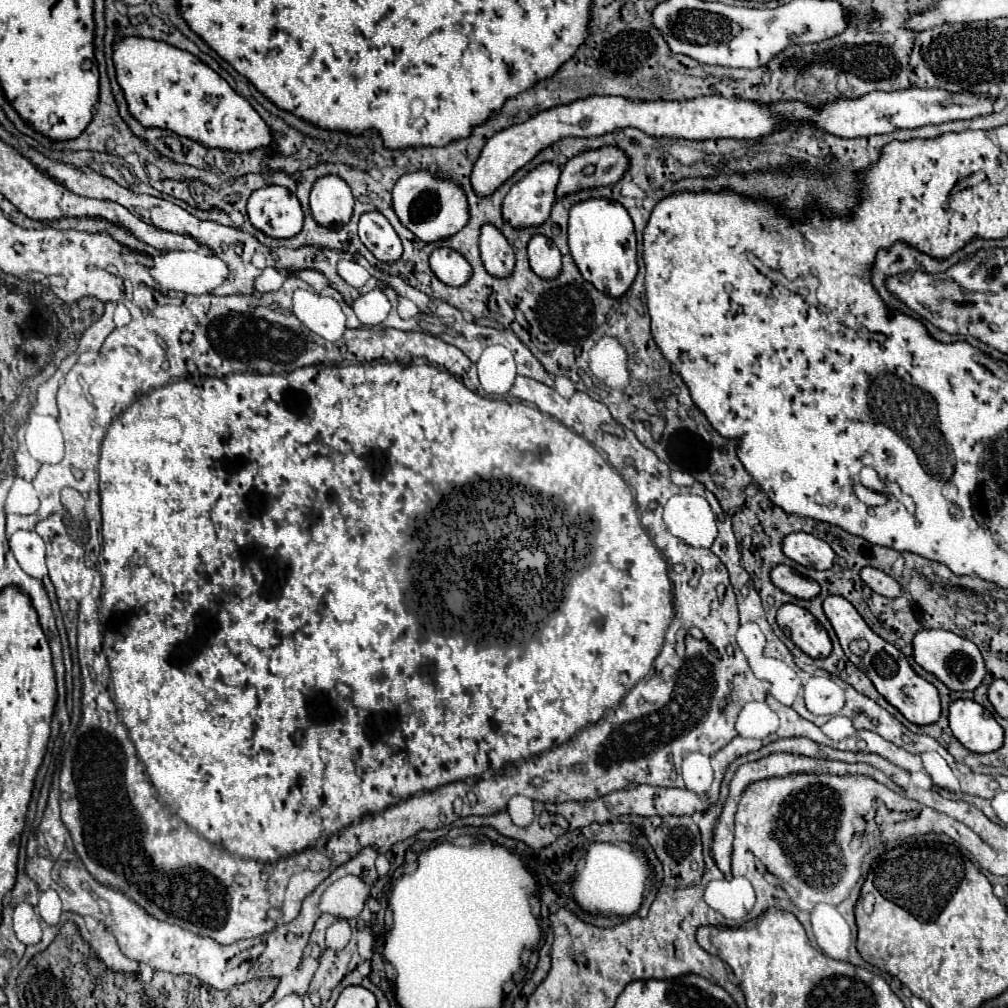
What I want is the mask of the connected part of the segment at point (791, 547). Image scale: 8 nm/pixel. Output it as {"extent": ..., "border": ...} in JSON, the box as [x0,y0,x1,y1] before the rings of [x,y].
{"extent":[783,533,835,569],"border":[[[789,533],[783,539],[783,553],[809,569],[829,569],[835,559],[833,549],[809,533]]]}

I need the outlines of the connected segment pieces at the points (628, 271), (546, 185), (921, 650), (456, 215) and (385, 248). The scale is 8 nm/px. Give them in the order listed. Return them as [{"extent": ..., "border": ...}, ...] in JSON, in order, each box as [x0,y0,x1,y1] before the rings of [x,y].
[{"extent":[569,199,637,297],"border":[[[587,199],[571,207],[569,213],[569,249],[581,275],[601,293],[623,297],[637,275],[635,233],[629,213],[617,201]]]},{"extent":[503,163,561,229],"border":[[[543,163],[527,173],[503,199],[503,219],[513,229],[539,227],[549,219],[555,203],[555,187],[561,169],[555,163]]]},{"extent":[913,629,985,691],"border":[[[941,629],[919,631],[913,639],[913,657],[925,671],[935,675],[951,691],[973,691],[981,685],[985,677],[985,663],[977,645],[951,631],[941,631]]]},{"extent":[393,171,467,243],"border":[[[429,171],[407,173],[393,187],[393,211],[399,221],[423,243],[435,243],[459,233],[467,219],[467,199],[453,181],[435,179]]]},{"extent":[359,213,401,263],"border":[[[365,213],[359,219],[359,239],[383,263],[393,263],[401,257],[401,239],[391,223],[381,213]]]}]

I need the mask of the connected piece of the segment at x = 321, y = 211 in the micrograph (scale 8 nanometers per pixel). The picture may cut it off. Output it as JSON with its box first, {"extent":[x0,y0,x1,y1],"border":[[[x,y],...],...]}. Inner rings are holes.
{"extent":[309,175,353,227],"border":[[[327,175],[315,181],[309,205],[315,223],[323,227],[347,225],[353,215],[351,189],[343,179],[335,175]]]}

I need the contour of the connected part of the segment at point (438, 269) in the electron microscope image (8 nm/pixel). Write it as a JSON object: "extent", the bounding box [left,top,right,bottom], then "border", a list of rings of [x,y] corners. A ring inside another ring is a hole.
{"extent":[429,249,473,287],"border":[[[435,249],[429,263],[431,263],[431,271],[437,275],[437,279],[451,287],[465,285],[473,275],[471,265],[465,261],[465,257],[451,249]]]}

